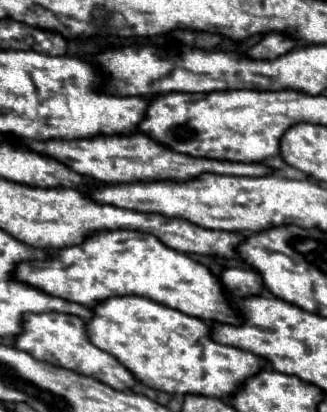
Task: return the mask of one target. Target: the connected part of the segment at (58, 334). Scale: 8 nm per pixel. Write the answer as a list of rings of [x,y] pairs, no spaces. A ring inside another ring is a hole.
[[[40,313],[24,317],[24,331],[16,337],[16,347],[30,353],[34,359],[70,369],[78,375],[92,377],[116,391],[130,391],[136,385],[136,377],[110,353],[98,349],[86,333],[86,321],[66,313]]]

